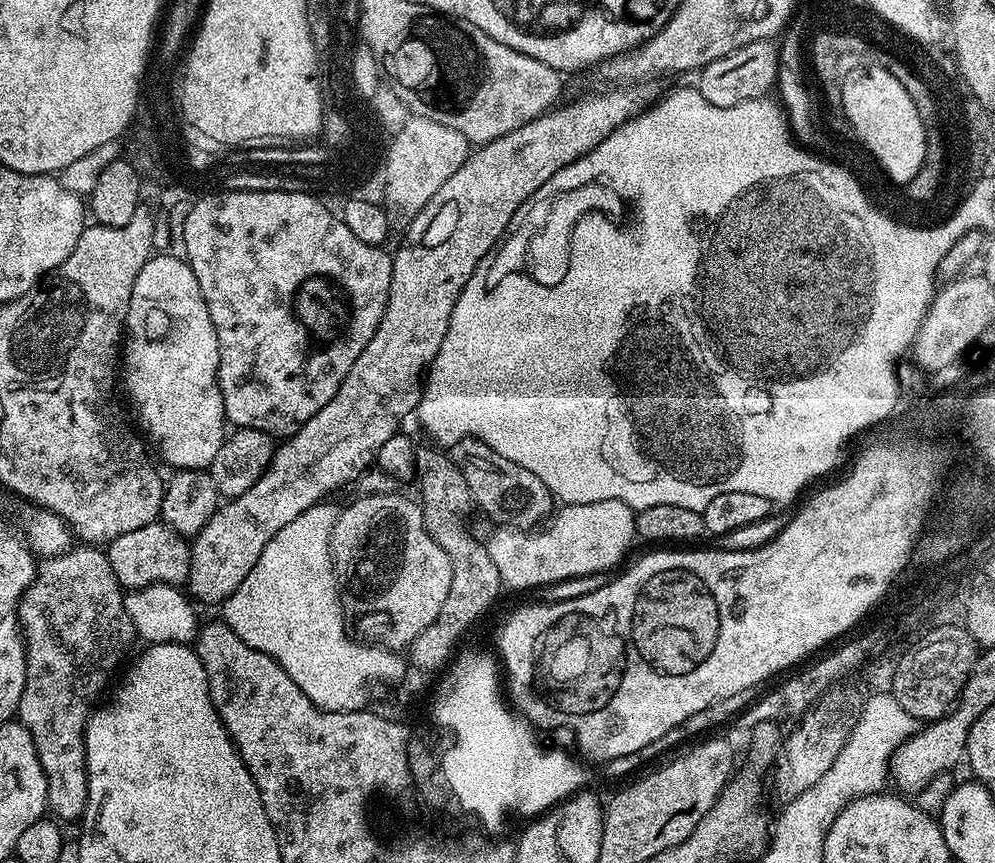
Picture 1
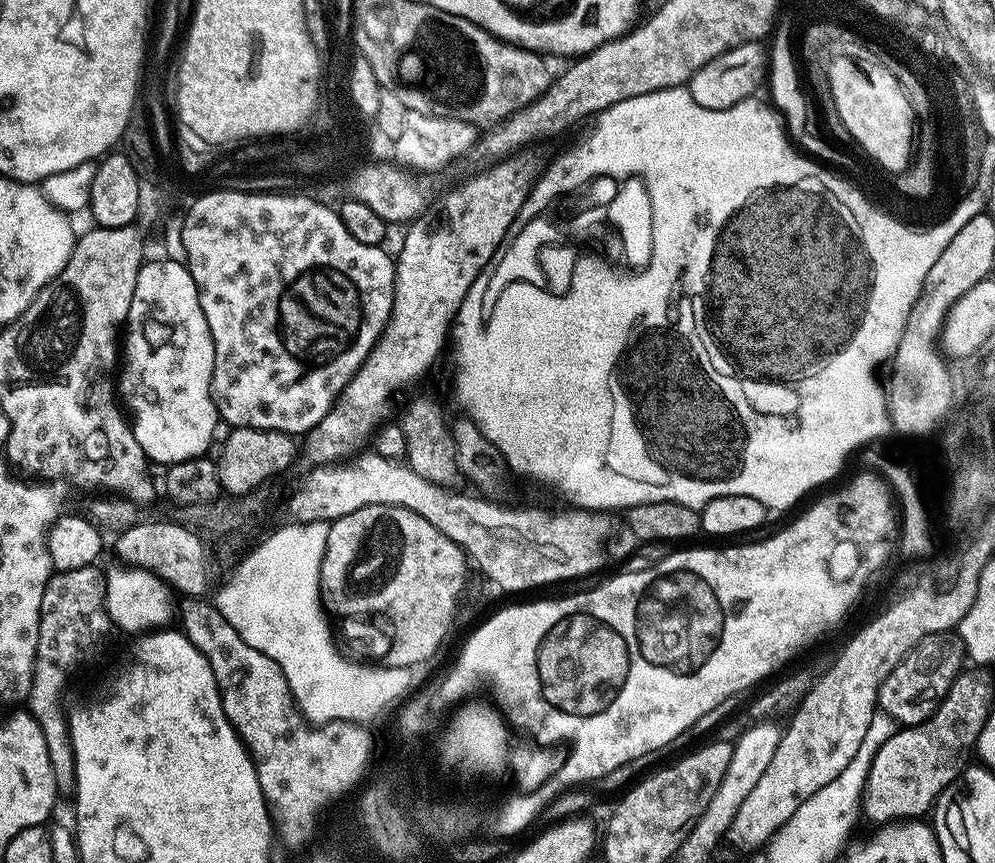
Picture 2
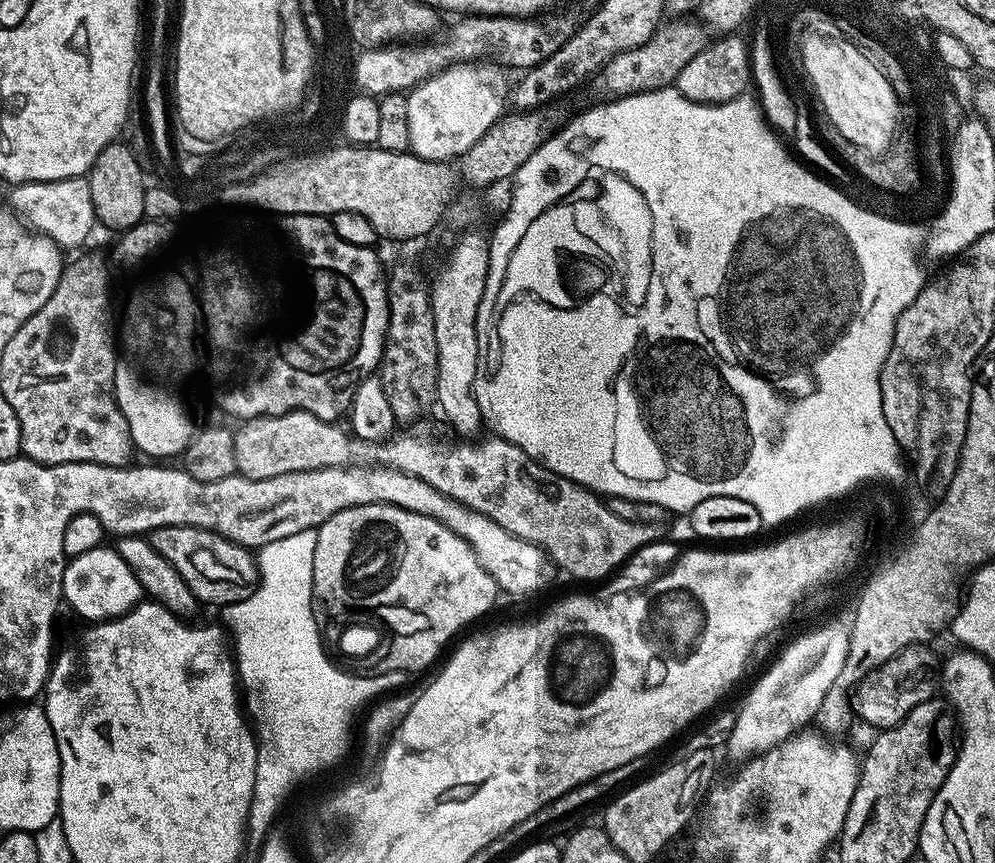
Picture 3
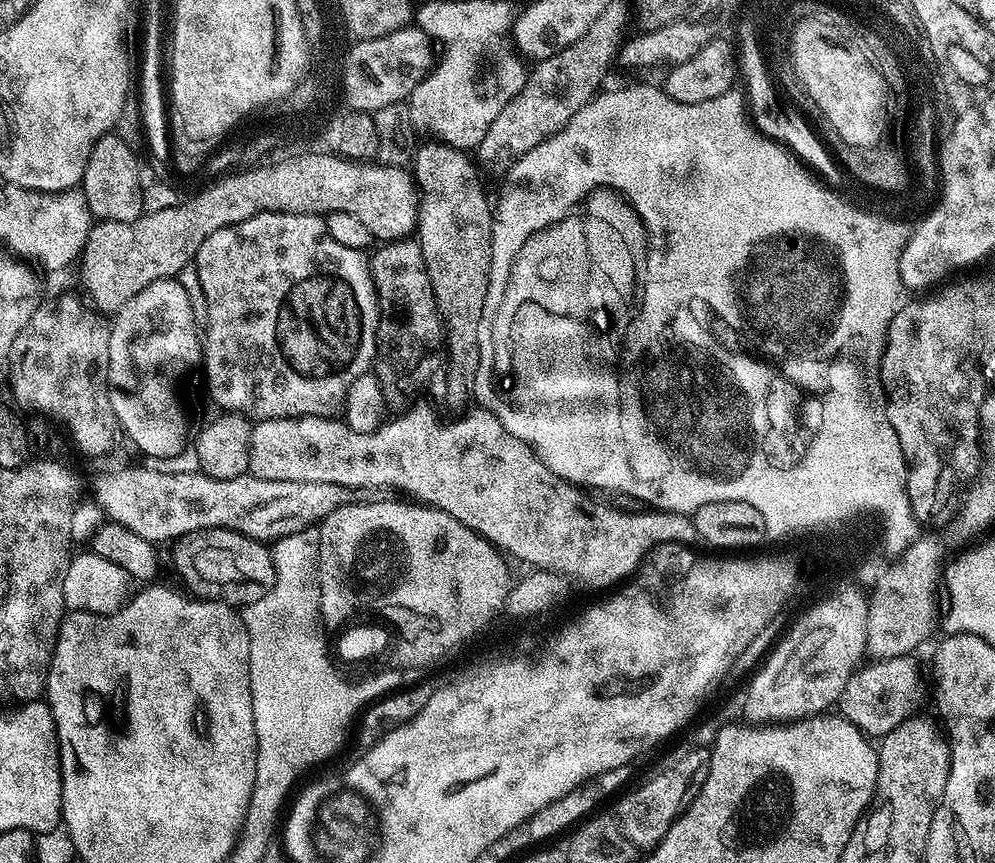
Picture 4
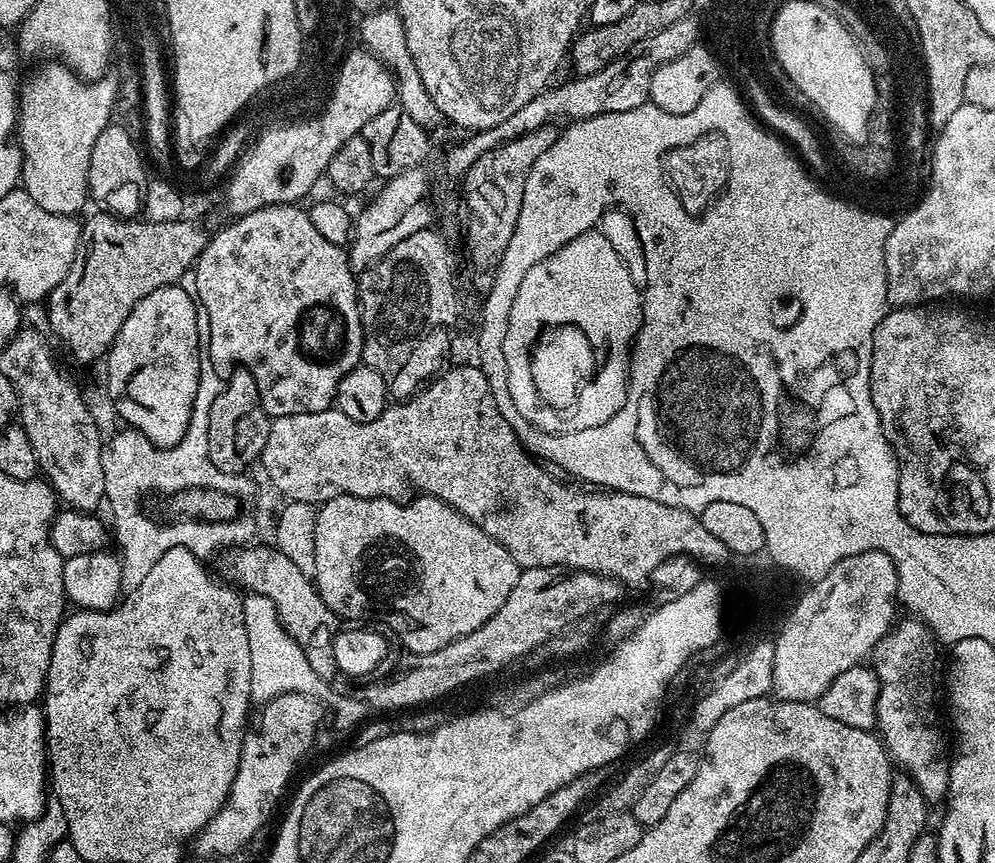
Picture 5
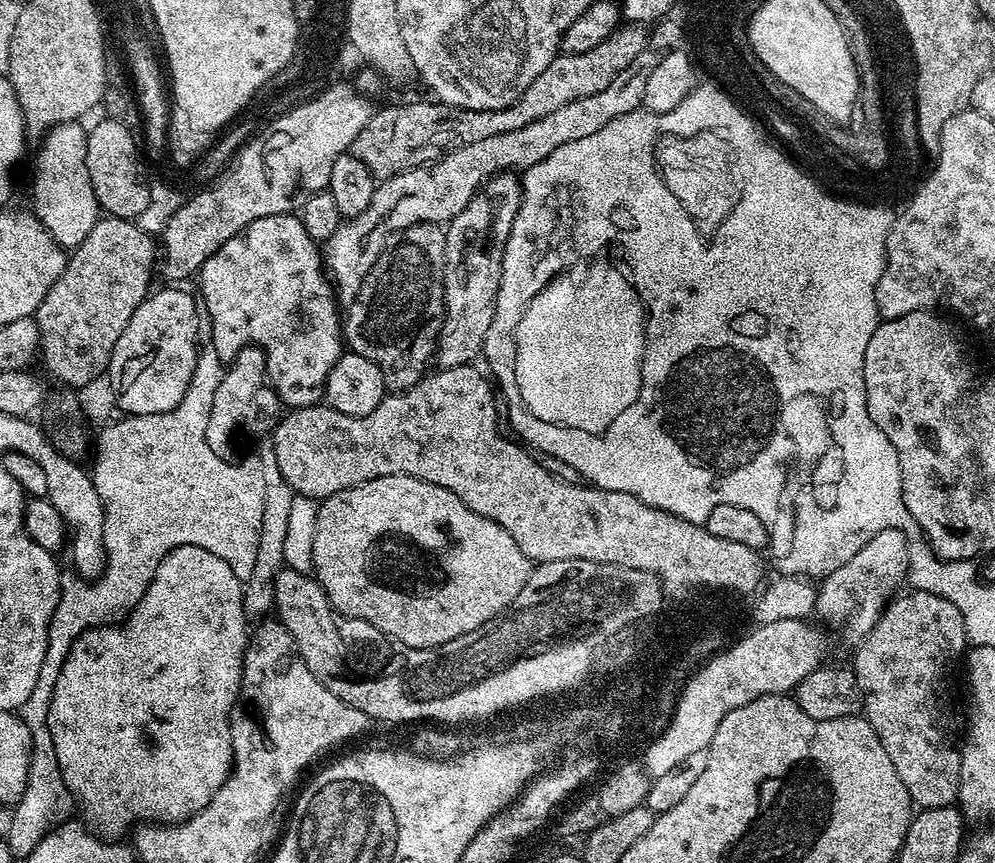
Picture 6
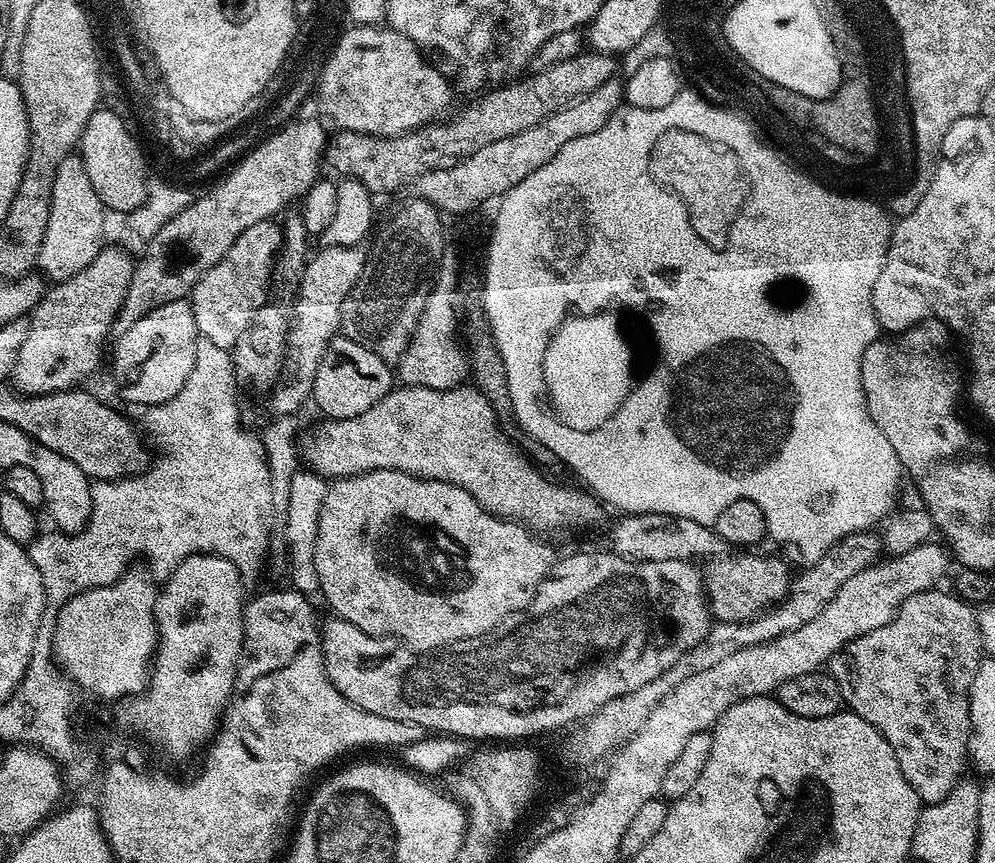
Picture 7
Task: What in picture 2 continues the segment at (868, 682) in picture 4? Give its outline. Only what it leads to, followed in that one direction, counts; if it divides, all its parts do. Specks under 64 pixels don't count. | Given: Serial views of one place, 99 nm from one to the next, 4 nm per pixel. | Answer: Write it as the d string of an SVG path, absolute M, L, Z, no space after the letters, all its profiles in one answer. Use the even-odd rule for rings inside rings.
M939 632L922 638L882 682L878 697L879 711L891 716L900 726L921 724L940 705L965 667L964 660L966 661L966 649L959 635Z

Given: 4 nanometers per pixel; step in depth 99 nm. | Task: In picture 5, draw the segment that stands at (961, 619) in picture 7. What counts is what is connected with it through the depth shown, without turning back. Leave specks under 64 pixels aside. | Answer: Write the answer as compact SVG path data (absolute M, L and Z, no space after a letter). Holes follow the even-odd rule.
M901 619L876 643L870 657L870 667L880 683L876 728L889 757L904 767L901 768L903 775L916 783L924 799L943 801L950 782L950 744L944 741L940 712L936 709L938 641L923 620L907 619Z

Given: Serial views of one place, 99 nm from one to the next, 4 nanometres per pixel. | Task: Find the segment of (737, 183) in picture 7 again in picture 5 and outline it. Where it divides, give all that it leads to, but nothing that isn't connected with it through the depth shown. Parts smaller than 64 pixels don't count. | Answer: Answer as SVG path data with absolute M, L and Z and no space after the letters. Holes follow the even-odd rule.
M710 130L706 135L699 136L693 144L681 148L671 148L662 161L664 179L672 185L680 205L687 212L702 214L717 196L728 187L730 165L732 164L732 144L728 144L728 136L724 132Z

